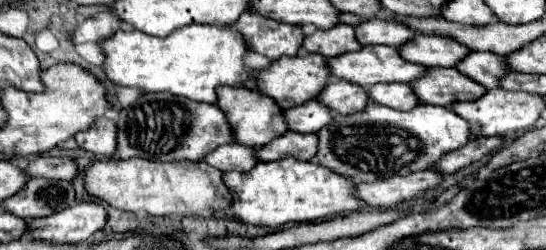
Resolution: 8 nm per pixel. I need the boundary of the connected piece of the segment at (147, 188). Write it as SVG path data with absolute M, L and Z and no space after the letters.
M128 158L128 160L96 160L84 168L84 188L86 192L106 202L112 208L126 210L126 212L138 212L146 210L152 216L166 216L166 214L210 214L214 210L222 210L226 202L230 202L230 196L226 194L226 186L222 186L222 172L214 170L212 166L206 166L206 162L150 162L142 158Z

